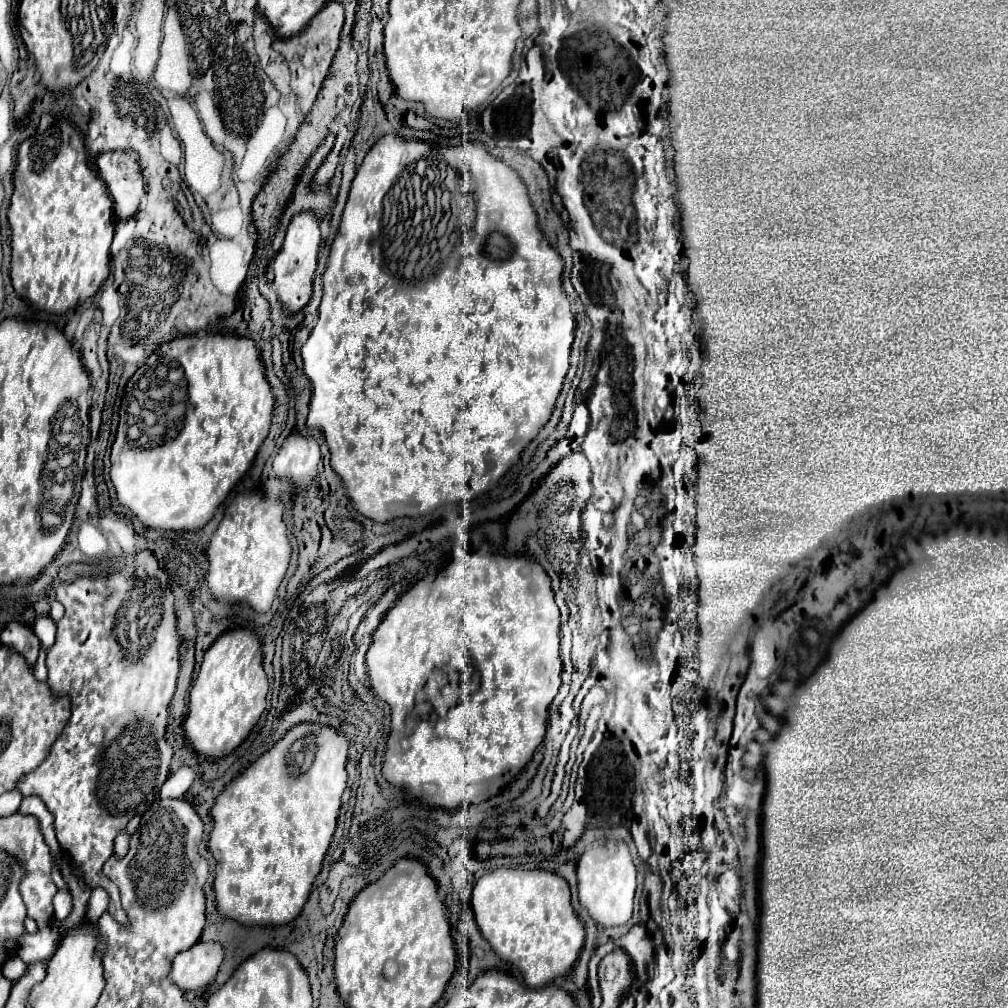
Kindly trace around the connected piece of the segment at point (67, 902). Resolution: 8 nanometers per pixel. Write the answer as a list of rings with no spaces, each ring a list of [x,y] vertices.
[[[59,890],[53,898],[53,904],[55,904],[55,918],[57,920],[63,920],[71,914],[73,902],[71,902],[71,894],[67,890]]]

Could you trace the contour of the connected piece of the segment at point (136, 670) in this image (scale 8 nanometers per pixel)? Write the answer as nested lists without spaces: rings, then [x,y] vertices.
[[[143,550],[123,570],[113,572],[107,578],[83,576],[75,582],[61,584],[57,588],[57,600],[65,606],[65,616],[57,622],[57,642],[47,652],[49,688],[55,696],[65,694],[65,698],[69,698],[71,718],[37,770],[25,774],[17,782],[17,790],[23,796],[39,796],[45,802],[47,810],[55,816],[55,832],[61,852],[73,860],[77,866],[75,870],[89,888],[101,886],[107,890],[107,912],[127,928],[129,918],[121,908],[119,890],[107,876],[103,878],[101,868],[113,856],[115,836],[135,814],[145,812],[155,802],[169,776],[173,750],[165,740],[165,726],[167,708],[179,674],[181,644],[177,638],[173,592],[167,574],[159,568],[155,556],[149,550]]]

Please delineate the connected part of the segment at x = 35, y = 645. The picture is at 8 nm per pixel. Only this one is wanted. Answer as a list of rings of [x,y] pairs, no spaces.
[[[11,622],[7,624],[7,628],[3,630],[1,634],[1,644],[17,650],[25,660],[27,664],[33,668],[35,662],[37,662],[37,652],[41,648],[37,636],[33,634],[33,630],[25,624],[19,624],[19,622]]]

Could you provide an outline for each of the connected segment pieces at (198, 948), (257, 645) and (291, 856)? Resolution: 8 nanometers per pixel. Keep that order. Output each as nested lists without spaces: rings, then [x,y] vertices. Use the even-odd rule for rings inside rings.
[[[197,942],[189,950],[175,954],[169,970],[169,980],[181,990],[197,990],[215,978],[221,962],[221,944]]]
[[[231,630],[221,634],[205,652],[199,676],[191,688],[189,712],[183,722],[185,738],[197,754],[223,758],[233,752],[259,722],[265,712],[265,696],[269,692],[267,674],[263,670],[261,642],[251,630]]]
[[[297,724],[217,796],[211,808],[213,830],[207,846],[217,862],[213,890],[217,910],[223,916],[245,926],[281,926],[299,916],[337,826],[341,796],[347,786],[347,748],[349,740],[335,728]]]

